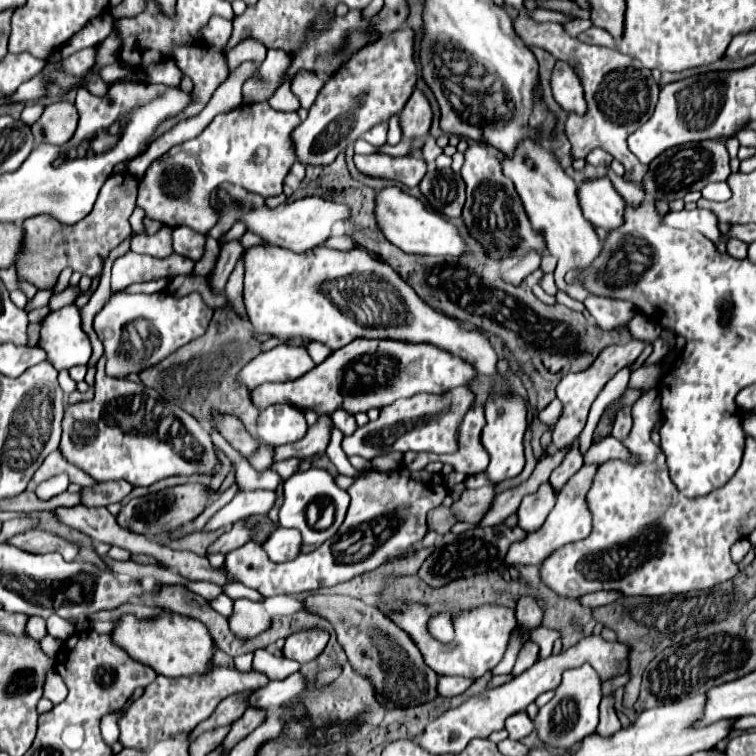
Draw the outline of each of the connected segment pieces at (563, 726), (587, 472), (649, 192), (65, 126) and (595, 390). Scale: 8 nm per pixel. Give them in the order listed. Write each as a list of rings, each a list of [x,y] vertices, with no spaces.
[[[589,663],[565,671],[561,685],[555,689],[555,697],[539,709],[539,715],[535,719],[541,741],[545,745],[551,745],[551,749],[569,749],[575,743],[583,741],[585,735],[595,733],[599,725],[599,701],[603,697],[601,685],[603,679]]]
[[[583,465],[579,473],[575,473],[577,477],[573,477],[571,481],[567,481],[567,485],[561,489],[561,493],[557,495],[557,503],[551,509],[547,521],[543,523],[541,529],[529,533],[529,537],[525,537],[523,541],[511,545],[507,557],[505,557],[505,565],[513,567],[513,565],[533,565],[533,567],[541,567],[541,563],[559,547],[567,545],[567,543],[575,543],[579,539],[585,539],[591,533],[591,515],[587,513],[587,505],[585,505],[585,495],[587,489],[591,487],[591,477],[595,475],[597,465]]]
[[[693,141],[685,145],[677,145],[661,153],[649,163],[649,169],[643,177],[643,193],[647,199],[653,201],[673,201],[673,199],[683,199],[689,191],[701,191],[707,183],[711,181],[725,181],[729,177],[729,153],[723,141]]]
[[[57,101],[45,107],[43,115],[31,125],[33,143],[51,143],[51,145],[63,145],[67,143],[75,129],[77,129],[77,109],[69,101]]]
[[[631,339],[631,341],[621,343],[621,345],[611,345],[611,347],[603,349],[603,353],[595,359],[595,365],[591,365],[591,369],[585,369],[583,373],[571,373],[571,375],[561,379],[561,383],[557,385],[557,399],[563,403],[563,413],[561,413],[559,421],[555,425],[551,425],[551,443],[547,447],[547,453],[555,453],[555,449],[561,449],[563,445],[569,445],[575,437],[579,437],[579,433],[585,427],[589,407],[597,399],[597,395],[601,393],[605,383],[617,371],[631,365],[641,355],[643,347],[645,347],[645,343],[639,341],[639,339]]]

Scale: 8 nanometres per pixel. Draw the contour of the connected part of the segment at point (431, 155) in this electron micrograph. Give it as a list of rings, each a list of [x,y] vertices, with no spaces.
[[[428,136],[423,149],[423,159],[428,163],[435,162],[436,158],[443,153],[443,149],[439,147],[436,143],[436,139],[431,136]]]

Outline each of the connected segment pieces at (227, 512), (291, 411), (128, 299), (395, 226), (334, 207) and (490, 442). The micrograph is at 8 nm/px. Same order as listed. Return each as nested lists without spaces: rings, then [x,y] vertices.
[[[243,491],[237,493],[231,503],[219,509],[203,527],[203,531],[217,531],[227,523],[235,523],[249,515],[263,515],[269,513],[275,505],[275,491]]]
[[[271,405],[261,411],[257,421],[257,435],[263,443],[285,445],[297,441],[307,433],[307,423],[303,411],[293,405]]]
[[[119,291],[113,293],[105,307],[95,315],[93,327],[105,347],[107,373],[113,377],[125,377],[127,373],[139,373],[139,369],[159,363],[175,349],[201,337],[207,331],[211,317],[213,309],[199,293],[175,299],[165,291],[153,295],[133,295]]]
[[[387,187],[381,193],[377,193],[377,221],[379,227],[383,229],[385,237],[393,241],[399,249],[405,253],[415,253],[415,255],[449,255],[449,257],[461,257],[469,253],[467,243],[463,241],[459,229],[447,221],[443,215],[427,211],[421,201],[399,187]]]
[[[303,197],[293,203],[283,203],[275,209],[269,209],[263,205],[261,209],[247,209],[241,215],[241,221],[247,225],[249,231],[261,235],[263,239],[269,241],[269,245],[277,247],[287,247],[291,251],[311,251],[319,245],[325,245],[325,241],[331,237],[331,229],[337,221],[349,221],[351,219],[351,207],[345,203],[335,203],[327,201],[321,197]]]
[[[493,395],[485,405],[485,427],[481,433],[481,443],[491,457],[485,475],[491,483],[501,483],[505,479],[517,477],[525,467],[523,455],[523,435],[527,429],[527,411],[523,397],[507,397],[507,395]]]

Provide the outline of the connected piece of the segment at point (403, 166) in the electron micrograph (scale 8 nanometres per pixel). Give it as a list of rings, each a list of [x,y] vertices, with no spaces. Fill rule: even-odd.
[[[355,155],[355,167],[369,177],[397,181],[405,187],[415,187],[427,173],[427,163],[421,157],[391,157],[391,155]]]

